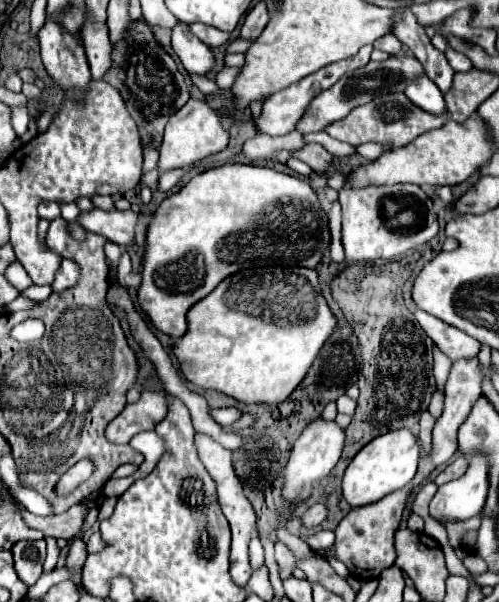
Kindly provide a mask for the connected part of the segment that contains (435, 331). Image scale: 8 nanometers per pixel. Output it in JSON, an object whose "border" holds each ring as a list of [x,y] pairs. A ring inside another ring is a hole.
{"border":[[[417,309],[415,317],[423,331],[433,339],[433,343],[455,363],[459,359],[477,359],[481,351],[481,343],[471,335],[455,329],[453,325],[443,323],[441,319]]]}

